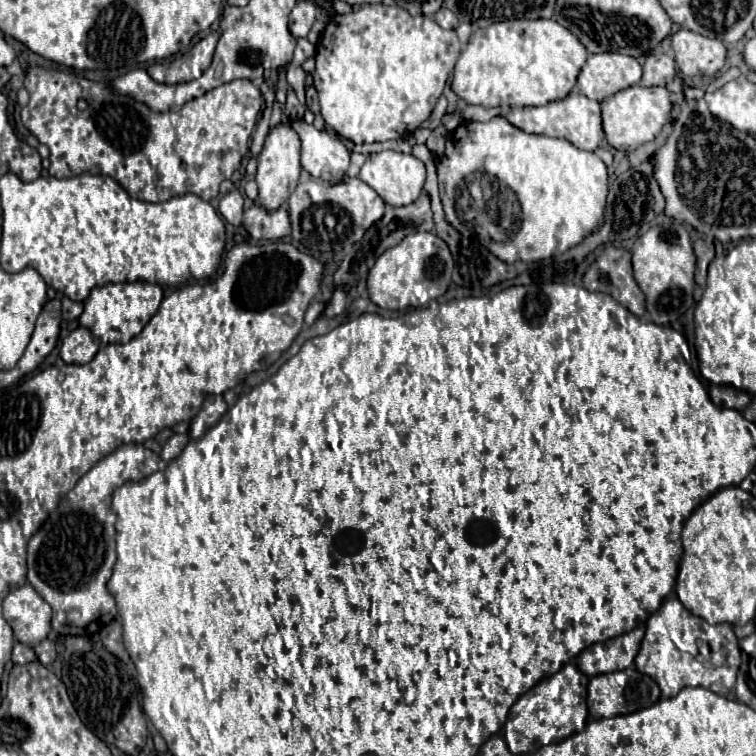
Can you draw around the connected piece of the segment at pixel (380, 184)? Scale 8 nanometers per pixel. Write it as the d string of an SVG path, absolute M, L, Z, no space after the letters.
M379 151L379 153L371 153L365 159L359 171L359 179L365 181L371 189L375 189L377 195L387 205L401 207L401 205L413 203L421 195L423 183L425 183L425 165L413 155L405 155L399 151Z

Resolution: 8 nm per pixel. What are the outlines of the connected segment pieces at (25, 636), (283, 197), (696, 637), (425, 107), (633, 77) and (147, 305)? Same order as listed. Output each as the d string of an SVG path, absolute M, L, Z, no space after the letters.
M29 583L23 585L23 587L19 587L19 589L15 589L13 593L9 593L5 597L5 601L3 601L3 617L11 625L15 639L19 643L27 645L27 647L35 647L51 631L51 607Z
M287 121L279 123L267 135L263 151L259 155L259 167L257 167L257 175L255 175L255 181L257 181L257 187L259 187L257 203L265 211L277 211L289 199L289 195L295 191L297 181L299 181L299 173L301 173L299 147L301 147L299 135L295 131L291 131L291 127L287 125Z
M667 597L645 627L641 649L635 657L635 669L649 675L665 697L677 695L683 687L705 687L717 695L727 695L735 685L741 663L741 649L733 627L727 623L709 625L701 617L689 613L677 597Z
M375 3L361 5L349 15L335 15L317 43L317 69L313 73L313 81L319 93L321 115L327 125L353 143L383 143L409 135L425 119L429 119L459 53L461 43L455 31L441 29L431 17L425 15L411 17L401 7Z
M599 53L587 57L577 87L585 97L603 103L611 95L637 85L641 75L643 71L637 59L621 53Z
M145 281L107 283L103 287L93 287L83 303L83 313L79 317L79 323L105 343L127 343L135 335L139 335L143 323L151 319L151 311L159 307L159 299L163 299L163 289L159 285Z

